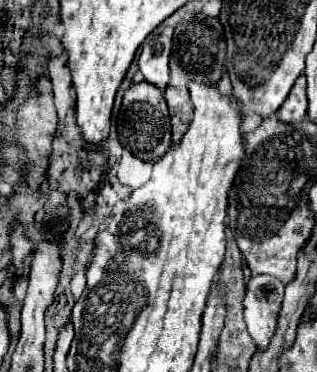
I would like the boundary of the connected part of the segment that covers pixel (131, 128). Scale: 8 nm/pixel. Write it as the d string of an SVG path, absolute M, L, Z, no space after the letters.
M134 83L122 99L122 107L118 113L118 139L124 149L128 149L134 157L142 161L158 161L172 145L172 131L170 131L170 115L164 101L164 93L148 83Z

